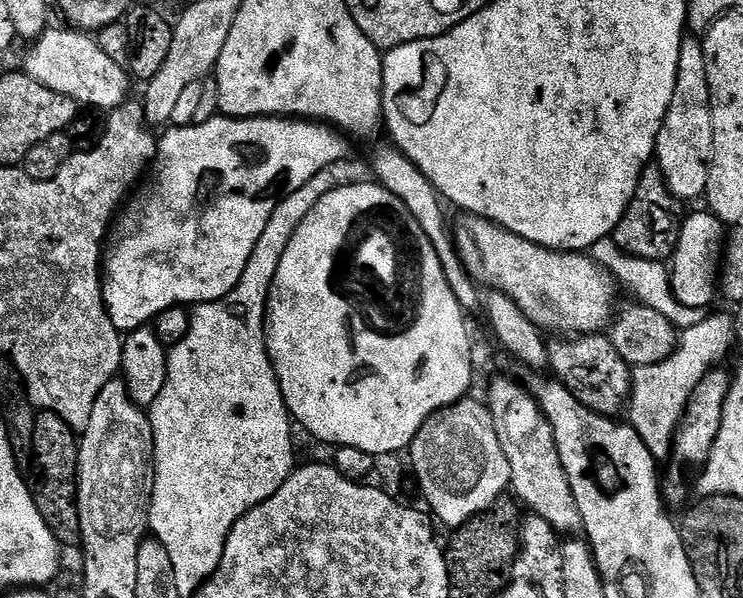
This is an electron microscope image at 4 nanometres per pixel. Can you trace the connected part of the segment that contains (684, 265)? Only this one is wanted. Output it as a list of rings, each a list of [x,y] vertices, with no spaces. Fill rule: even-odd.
[[[711,211],[685,215],[680,225],[680,240],[670,257],[673,294],[684,306],[711,309],[712,299],[718,296],[718,281],[722,276],[722,249],[726,244],[726,225]]]

